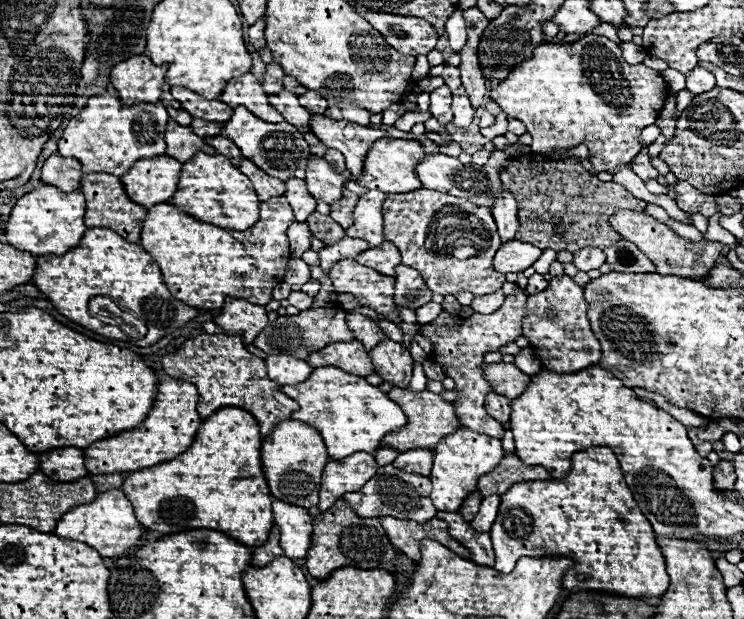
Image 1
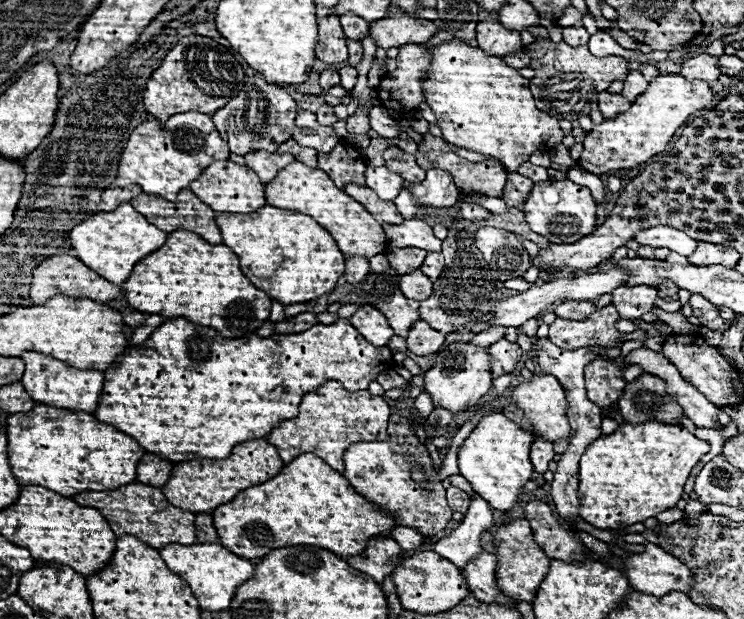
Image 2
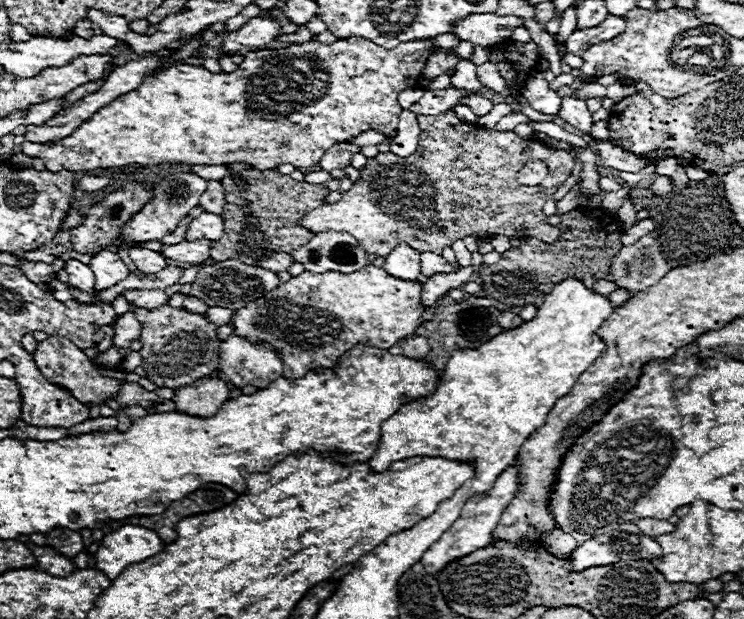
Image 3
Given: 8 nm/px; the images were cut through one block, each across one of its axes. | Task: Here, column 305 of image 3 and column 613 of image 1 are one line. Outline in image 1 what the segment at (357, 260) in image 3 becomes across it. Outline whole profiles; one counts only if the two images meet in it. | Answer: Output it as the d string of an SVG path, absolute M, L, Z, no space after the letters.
M620 240L616 242L616 246L610 246L604 252L606 252L608 264L616 272L638 272L638 274L656 272L654 264L628 240Z

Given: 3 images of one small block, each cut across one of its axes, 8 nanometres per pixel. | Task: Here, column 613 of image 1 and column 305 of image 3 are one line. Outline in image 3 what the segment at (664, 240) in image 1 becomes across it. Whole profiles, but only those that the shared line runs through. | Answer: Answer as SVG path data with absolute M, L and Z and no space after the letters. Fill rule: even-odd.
M462 122L460 126L462 140L444 136L436 138L434 132L430 134L432 136L422 132L420 146L410 158L398 158L392 152L380 152L376 158L370 158L366 168L360 172L360 180L354 182L354 186L348 192L344 192L342 200L312 210L302 218L302 226L314 234L328 230L350 232L354 238L358 238L358 242L364 246L366 252L378 256L388 256L402 242L410 244L420 254L426 250L440 254L444 246L450 246L452 242L466 236L474 238L490 238L496 234L504 234L508 238L534 236L546 244L552 244L560 238L562 230L546 222L542 206L570 176L574 168L574 158L570 152L554 150L546 146L542 140L520 138L514 132L486 130L484 126L472 122ZM530 160L544 160L548 164L548 176L538 186L522 186L518 182L520 168Z

